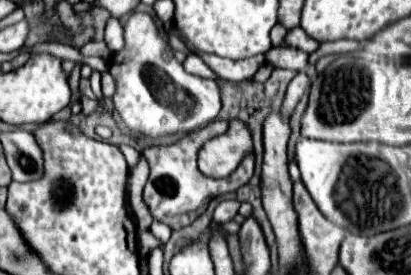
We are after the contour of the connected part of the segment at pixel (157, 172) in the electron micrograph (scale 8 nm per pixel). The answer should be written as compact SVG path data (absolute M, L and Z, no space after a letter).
M214 121L208 123L206 127L184 135L182 139L178 139L172 145L156 145L156 147L146 147L142 151L142 155L148 159L150 163L150 177L148 183L144 187L144 201L150 207L150 213L156 221L164 221L172 231L182 229L186 225L190 225L194 219L198 219L204 209L208 207L210 199L224 195L224 193L232 193L238 187L246 185L254 173L254 155L248 155L240 167L226 179L212 179L200 173L200 169L196 167L196 153L200 151L200 147L216 137L226 133L228 123L226 121Z

